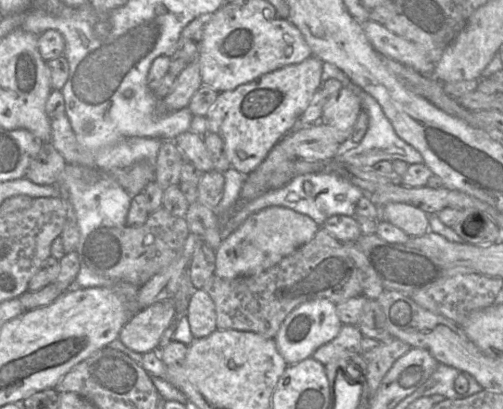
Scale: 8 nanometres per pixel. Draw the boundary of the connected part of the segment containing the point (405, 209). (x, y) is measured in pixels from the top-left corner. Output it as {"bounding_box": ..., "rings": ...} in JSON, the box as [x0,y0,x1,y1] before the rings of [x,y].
{"bounding_box":[383,203,429,237],"rings":[[[388,203],[383,206],[384,220],[403,230],[410,237],[429,231],[428,214],[406,203]]]}

